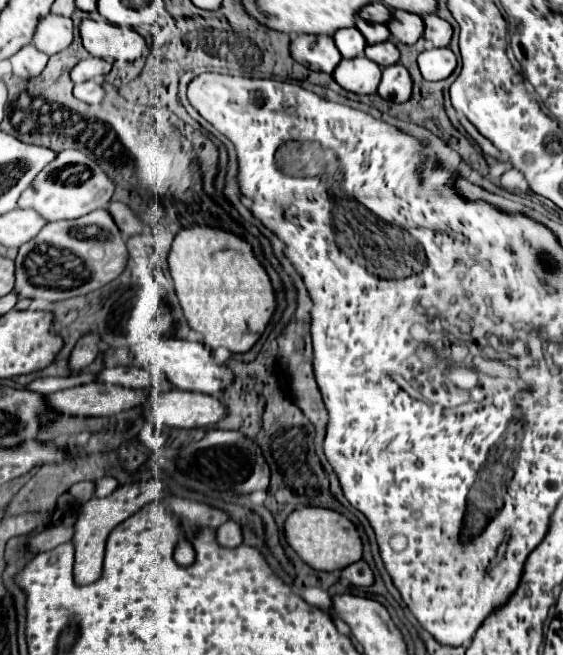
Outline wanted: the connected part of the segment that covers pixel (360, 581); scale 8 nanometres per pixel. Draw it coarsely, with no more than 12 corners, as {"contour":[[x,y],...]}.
{"contour":[[364,561],[348,565],[340,577],[370,587],[374,573]]}

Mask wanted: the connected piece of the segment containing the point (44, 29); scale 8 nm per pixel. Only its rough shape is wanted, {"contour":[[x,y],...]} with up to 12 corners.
{"contour":[[46,15],[34,45],[46,55],[72,43],[72,19]]}

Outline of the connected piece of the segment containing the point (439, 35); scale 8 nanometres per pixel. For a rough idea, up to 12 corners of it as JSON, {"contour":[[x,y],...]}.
{"contour":[[438,15],[424,17],[424,39],[448,47],[452,25]]}

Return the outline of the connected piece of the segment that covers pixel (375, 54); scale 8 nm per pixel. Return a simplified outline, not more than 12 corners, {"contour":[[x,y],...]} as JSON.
{"contour":[[392,41],[368,45],[366,57],[380,67],[398,63]]}

